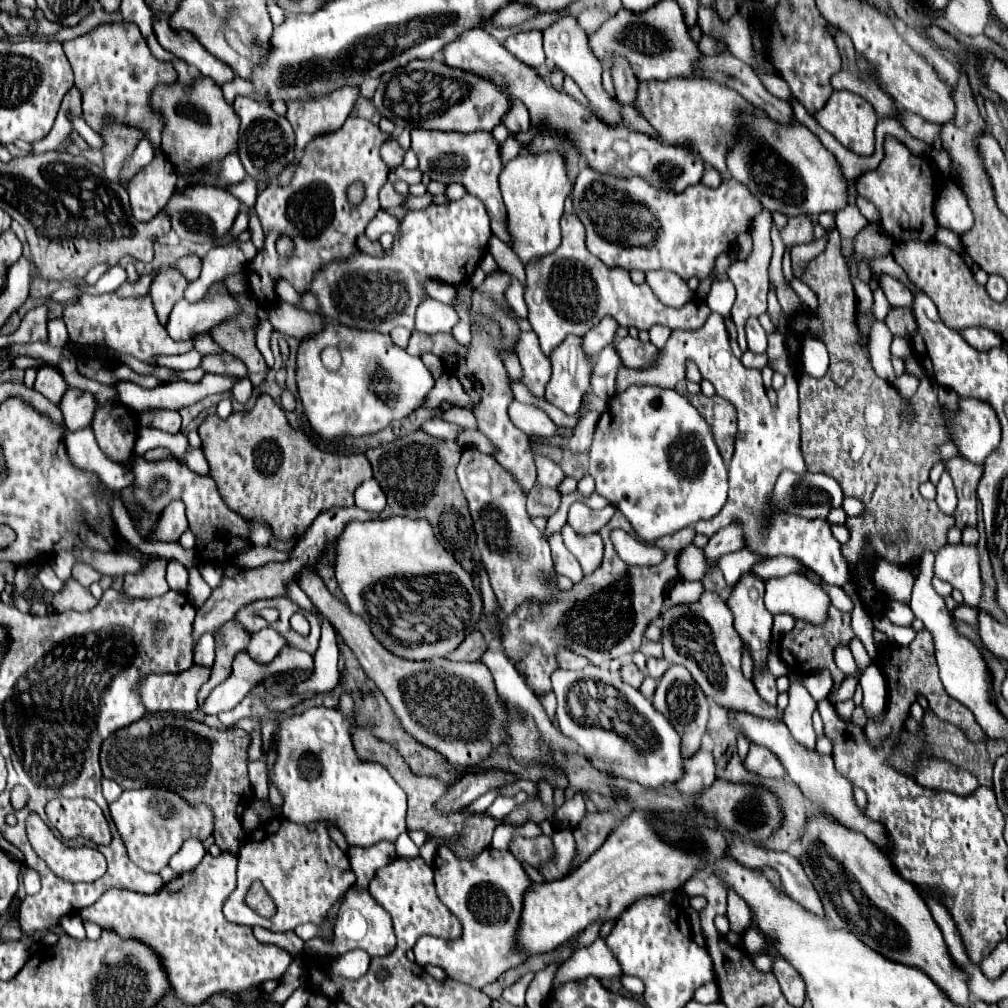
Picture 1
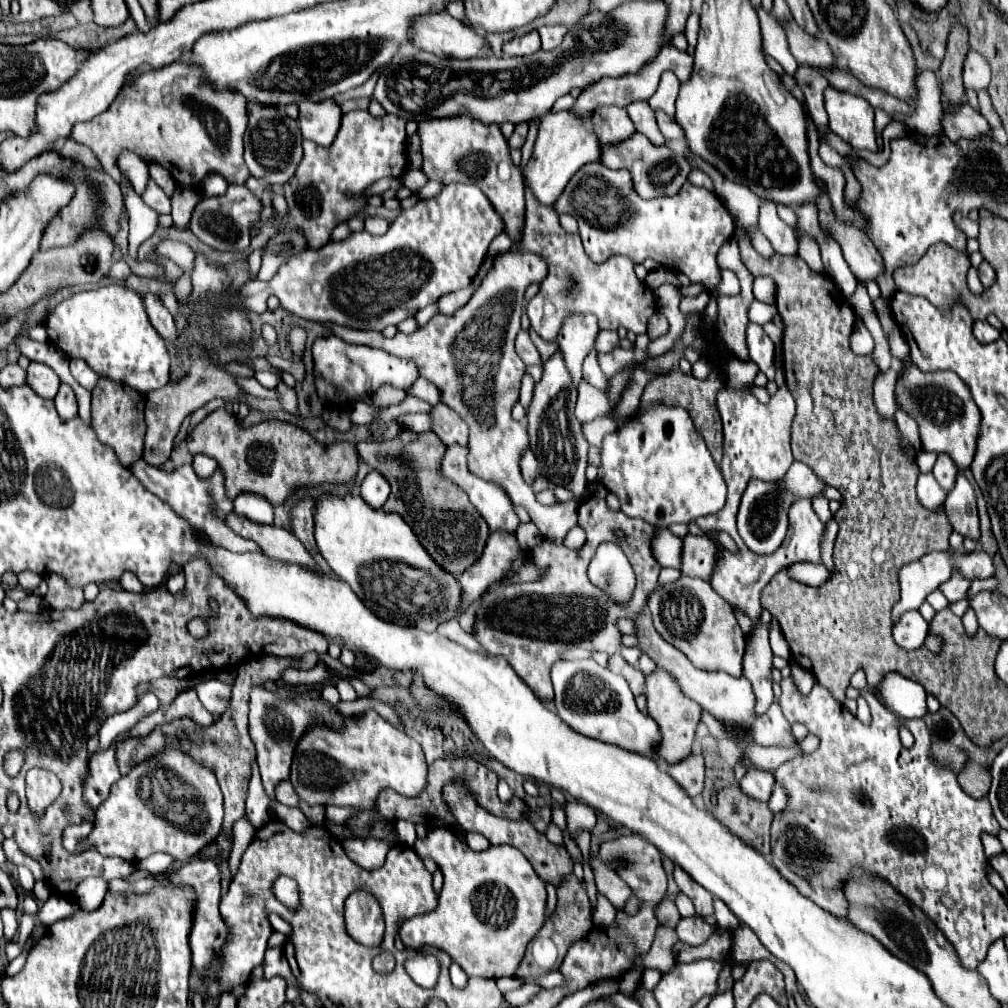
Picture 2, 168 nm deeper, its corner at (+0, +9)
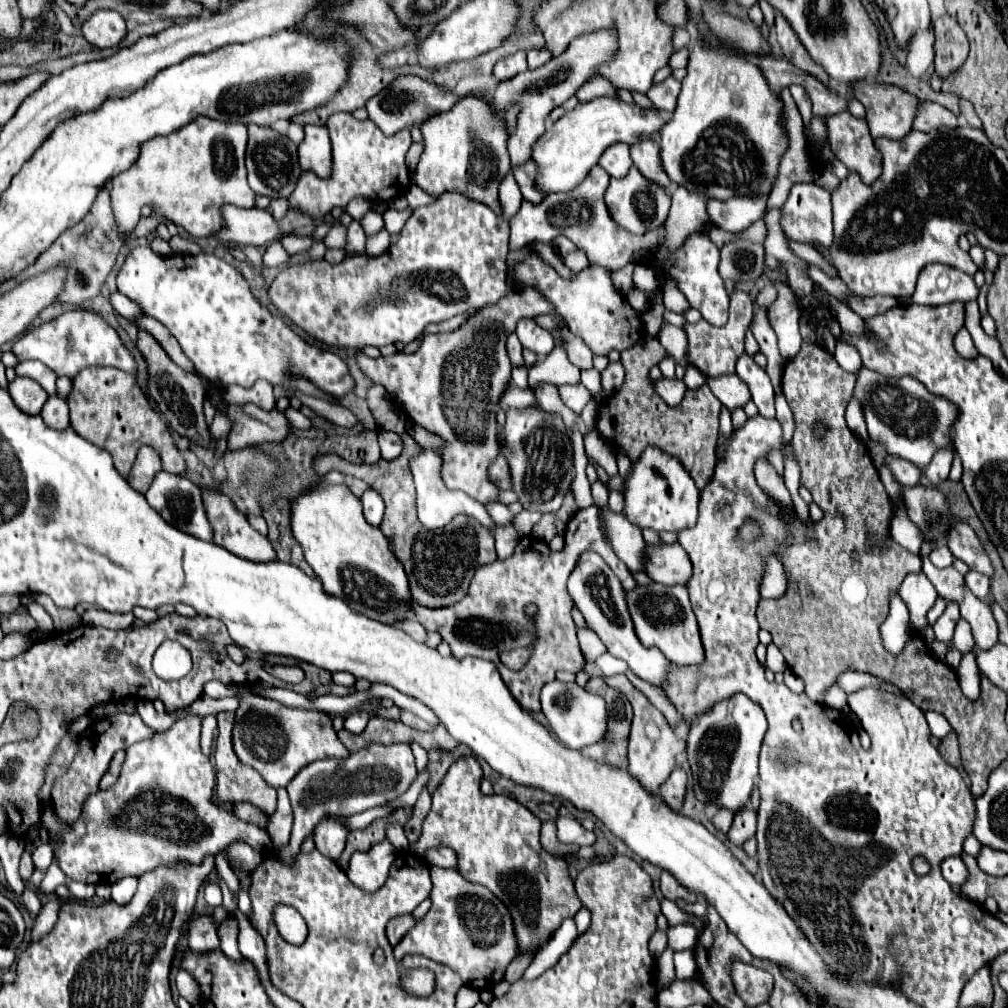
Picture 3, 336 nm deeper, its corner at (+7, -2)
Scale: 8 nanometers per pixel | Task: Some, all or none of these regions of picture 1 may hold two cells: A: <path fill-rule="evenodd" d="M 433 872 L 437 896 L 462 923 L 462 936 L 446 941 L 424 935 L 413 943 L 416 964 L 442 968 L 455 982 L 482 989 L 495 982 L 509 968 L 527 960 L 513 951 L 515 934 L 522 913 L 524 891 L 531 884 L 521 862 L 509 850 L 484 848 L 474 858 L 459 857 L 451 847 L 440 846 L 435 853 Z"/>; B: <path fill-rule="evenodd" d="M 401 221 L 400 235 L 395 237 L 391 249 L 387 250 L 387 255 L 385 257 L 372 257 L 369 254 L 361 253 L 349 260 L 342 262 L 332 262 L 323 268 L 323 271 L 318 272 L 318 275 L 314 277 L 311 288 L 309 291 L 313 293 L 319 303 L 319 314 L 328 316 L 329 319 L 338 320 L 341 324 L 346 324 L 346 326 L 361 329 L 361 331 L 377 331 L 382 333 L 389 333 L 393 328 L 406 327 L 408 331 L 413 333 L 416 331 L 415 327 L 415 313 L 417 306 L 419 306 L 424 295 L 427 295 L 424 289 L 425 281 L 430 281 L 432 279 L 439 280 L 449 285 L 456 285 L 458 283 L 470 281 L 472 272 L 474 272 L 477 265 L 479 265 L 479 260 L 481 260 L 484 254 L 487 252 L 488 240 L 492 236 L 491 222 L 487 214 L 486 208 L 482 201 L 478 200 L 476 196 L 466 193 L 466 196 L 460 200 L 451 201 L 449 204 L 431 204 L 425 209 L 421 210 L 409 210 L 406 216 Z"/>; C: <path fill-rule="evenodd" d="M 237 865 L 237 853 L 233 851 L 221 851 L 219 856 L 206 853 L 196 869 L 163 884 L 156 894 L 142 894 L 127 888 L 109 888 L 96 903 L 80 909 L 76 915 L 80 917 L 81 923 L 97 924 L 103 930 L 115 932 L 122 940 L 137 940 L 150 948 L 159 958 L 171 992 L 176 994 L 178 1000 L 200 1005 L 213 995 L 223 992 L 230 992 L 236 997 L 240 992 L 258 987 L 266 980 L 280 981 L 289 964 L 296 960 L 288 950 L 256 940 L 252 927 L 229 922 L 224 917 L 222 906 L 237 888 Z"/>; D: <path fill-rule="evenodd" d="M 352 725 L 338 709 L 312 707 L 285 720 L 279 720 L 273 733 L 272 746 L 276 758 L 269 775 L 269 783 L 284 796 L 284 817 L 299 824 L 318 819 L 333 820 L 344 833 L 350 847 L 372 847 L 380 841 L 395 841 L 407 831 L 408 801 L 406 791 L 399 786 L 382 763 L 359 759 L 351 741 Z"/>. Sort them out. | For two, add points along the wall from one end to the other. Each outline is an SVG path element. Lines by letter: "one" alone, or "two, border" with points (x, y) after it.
A: one
B: one
C: one
D: one

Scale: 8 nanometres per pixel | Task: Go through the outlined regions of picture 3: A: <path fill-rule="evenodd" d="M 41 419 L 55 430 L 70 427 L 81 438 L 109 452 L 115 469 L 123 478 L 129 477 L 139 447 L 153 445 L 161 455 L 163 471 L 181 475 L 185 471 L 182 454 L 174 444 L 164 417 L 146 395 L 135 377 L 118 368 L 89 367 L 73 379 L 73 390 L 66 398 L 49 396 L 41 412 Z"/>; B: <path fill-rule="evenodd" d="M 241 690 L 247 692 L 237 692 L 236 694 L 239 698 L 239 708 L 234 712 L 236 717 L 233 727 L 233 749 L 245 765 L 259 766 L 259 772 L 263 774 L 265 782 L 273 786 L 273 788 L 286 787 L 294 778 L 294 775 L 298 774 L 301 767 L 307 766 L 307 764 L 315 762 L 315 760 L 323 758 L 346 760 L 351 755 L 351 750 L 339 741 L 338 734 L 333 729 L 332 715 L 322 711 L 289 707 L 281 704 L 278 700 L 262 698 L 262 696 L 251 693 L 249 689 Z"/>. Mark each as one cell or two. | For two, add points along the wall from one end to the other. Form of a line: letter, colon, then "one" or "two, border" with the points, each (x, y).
A: two, border (66, 399), (69, 413), (70, 426)
B: one

